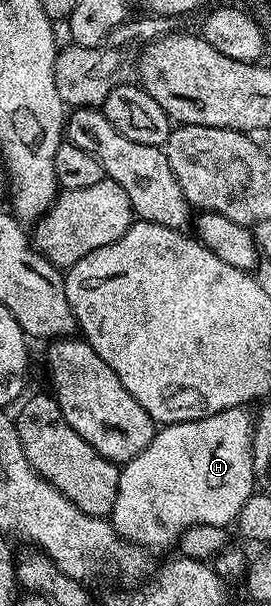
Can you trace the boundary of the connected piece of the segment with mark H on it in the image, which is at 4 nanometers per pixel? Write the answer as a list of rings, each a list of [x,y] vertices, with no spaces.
[[[244,407],[191,422],[166,424],[153,441],[119,471],[111,523],[119,535],[140,548],[169,548],[196,524],[232,525],[247,498],[255,494],[253,422]]]

